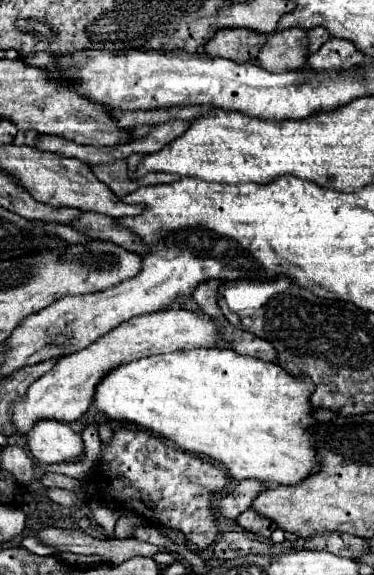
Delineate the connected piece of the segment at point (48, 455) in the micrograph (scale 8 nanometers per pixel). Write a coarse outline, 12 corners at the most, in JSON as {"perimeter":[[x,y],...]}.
{"perimeter":[[37,422],[25,438],[35,460],[73,462],[81,436],[63,422]]}

